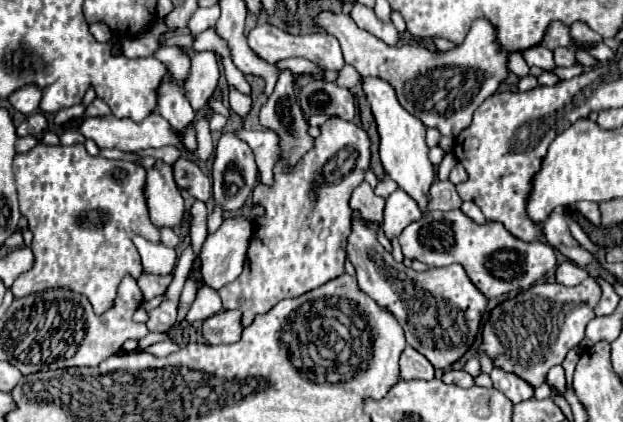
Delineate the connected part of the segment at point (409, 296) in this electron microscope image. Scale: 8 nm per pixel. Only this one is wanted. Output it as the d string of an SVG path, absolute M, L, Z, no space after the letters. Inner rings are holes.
M353 220L345 252L357 270L359 288L399 320L409 346L421 352L437 370L449 370L475 342L481 318L487 310L487 296L475 288L461 264L415 272L395 262L391 252L377 242L377 228L377 224L363 226Z

